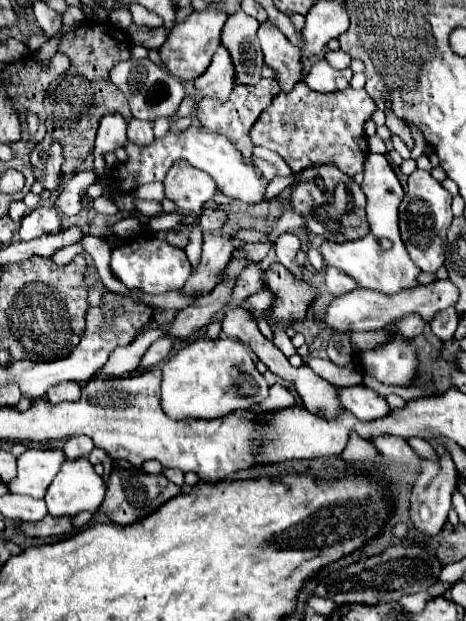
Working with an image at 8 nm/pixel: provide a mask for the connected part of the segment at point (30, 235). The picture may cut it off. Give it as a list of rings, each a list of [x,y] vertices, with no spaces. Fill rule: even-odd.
[[[39,206],[21,220],[19,236],[21,236],[21,240],[29,242],[29,240],[45,236],[45,234],[57,234],[59,230],[61,230],[61,216],[59,216],[57,208]]]

